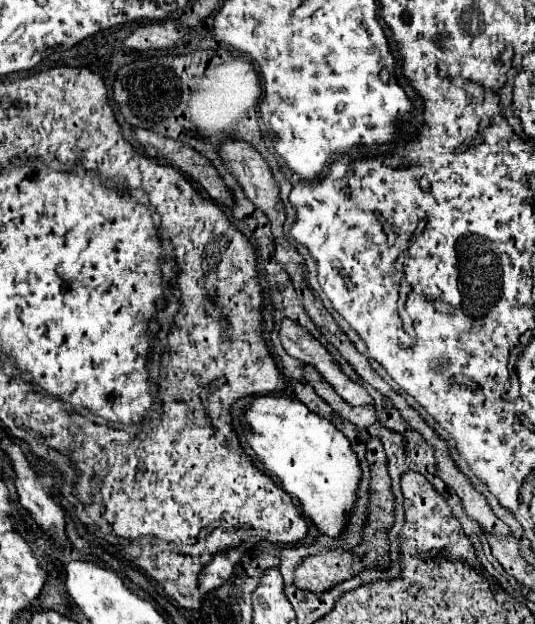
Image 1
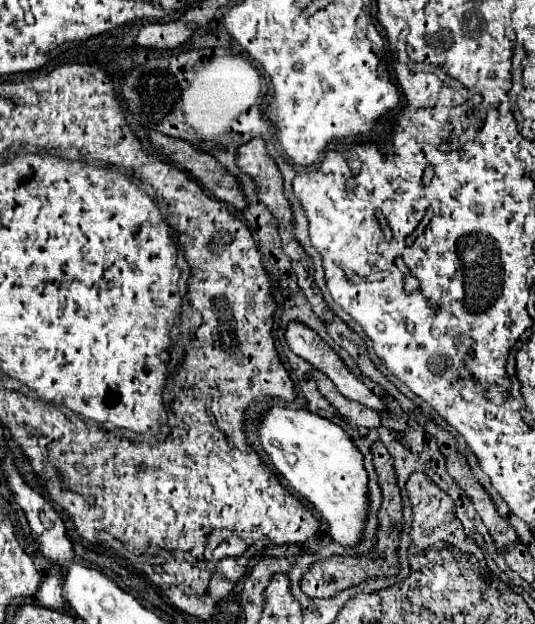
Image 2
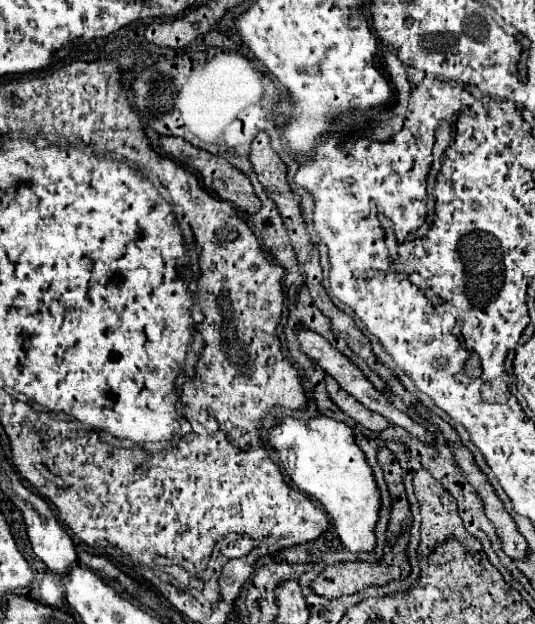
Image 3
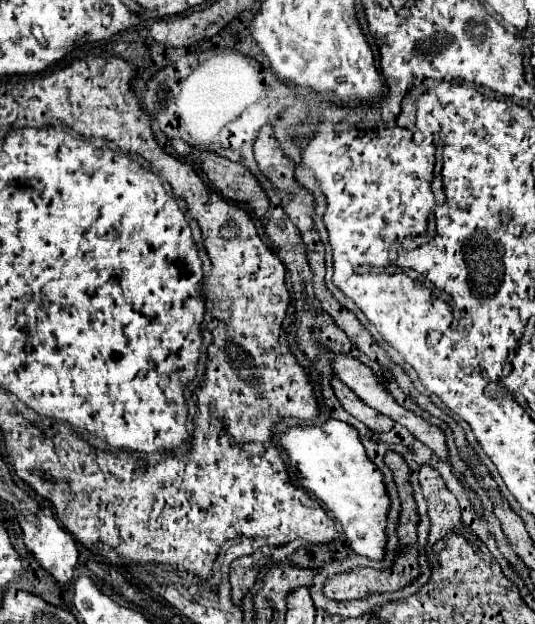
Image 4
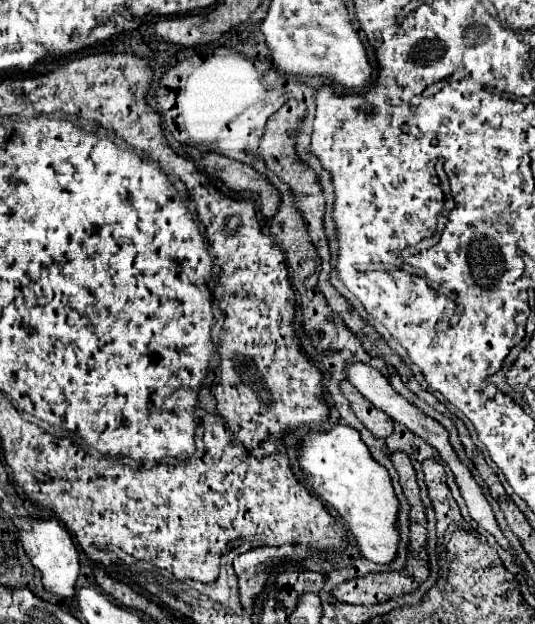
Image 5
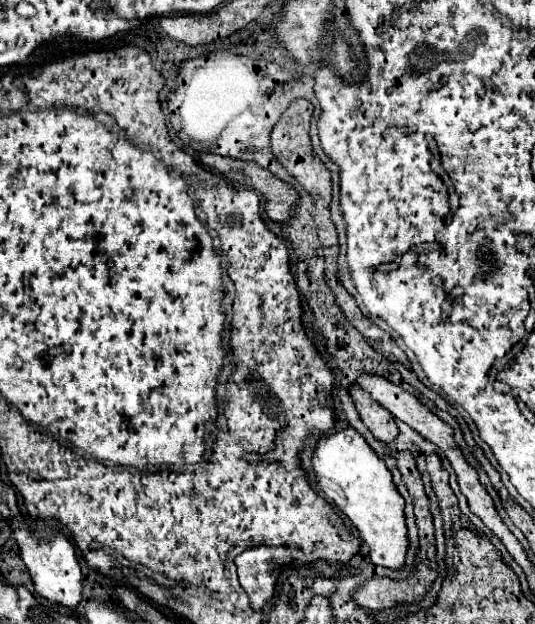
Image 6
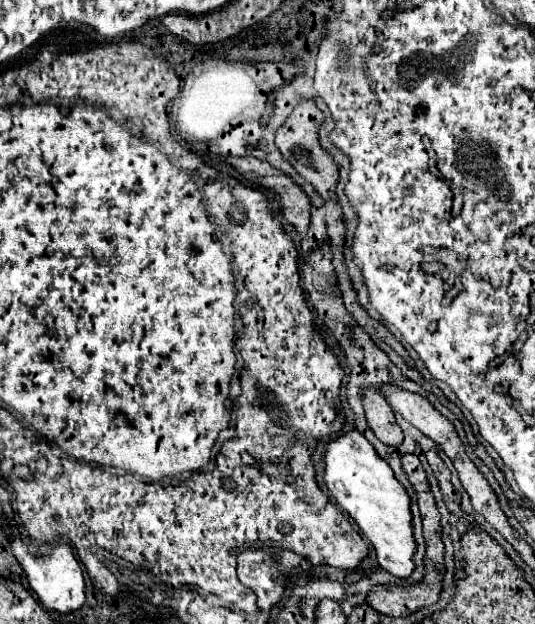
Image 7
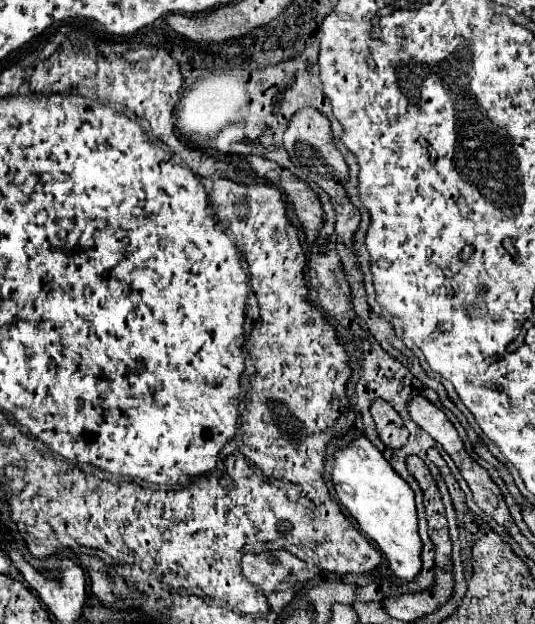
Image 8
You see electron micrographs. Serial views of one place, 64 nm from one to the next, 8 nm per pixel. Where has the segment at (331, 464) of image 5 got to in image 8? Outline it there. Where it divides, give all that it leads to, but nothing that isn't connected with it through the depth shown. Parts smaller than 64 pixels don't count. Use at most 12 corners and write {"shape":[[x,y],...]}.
{"shape":[[364,436],[332,484],[392,574],[422,566],[414,492]]}

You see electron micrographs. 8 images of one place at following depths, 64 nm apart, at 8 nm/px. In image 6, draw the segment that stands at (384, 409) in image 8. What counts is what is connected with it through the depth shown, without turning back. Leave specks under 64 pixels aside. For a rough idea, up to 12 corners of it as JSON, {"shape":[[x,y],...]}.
{"shape":[[360,386],[352,396],[372,436],[392,442],[398,434],[394,416],[376,404]]}

